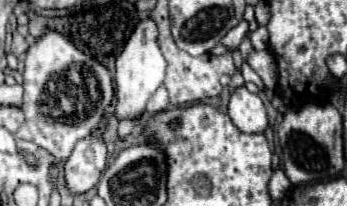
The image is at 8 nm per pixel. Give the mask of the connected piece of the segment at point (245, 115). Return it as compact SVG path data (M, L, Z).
M238 87L232 93L228 115L242 133L264 133L268 127L268 115L262 99L250 93L246 87Z

